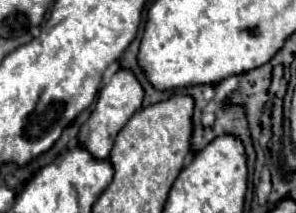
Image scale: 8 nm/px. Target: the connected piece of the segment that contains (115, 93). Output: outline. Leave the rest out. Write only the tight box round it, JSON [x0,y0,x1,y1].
[78,70,144,160]

